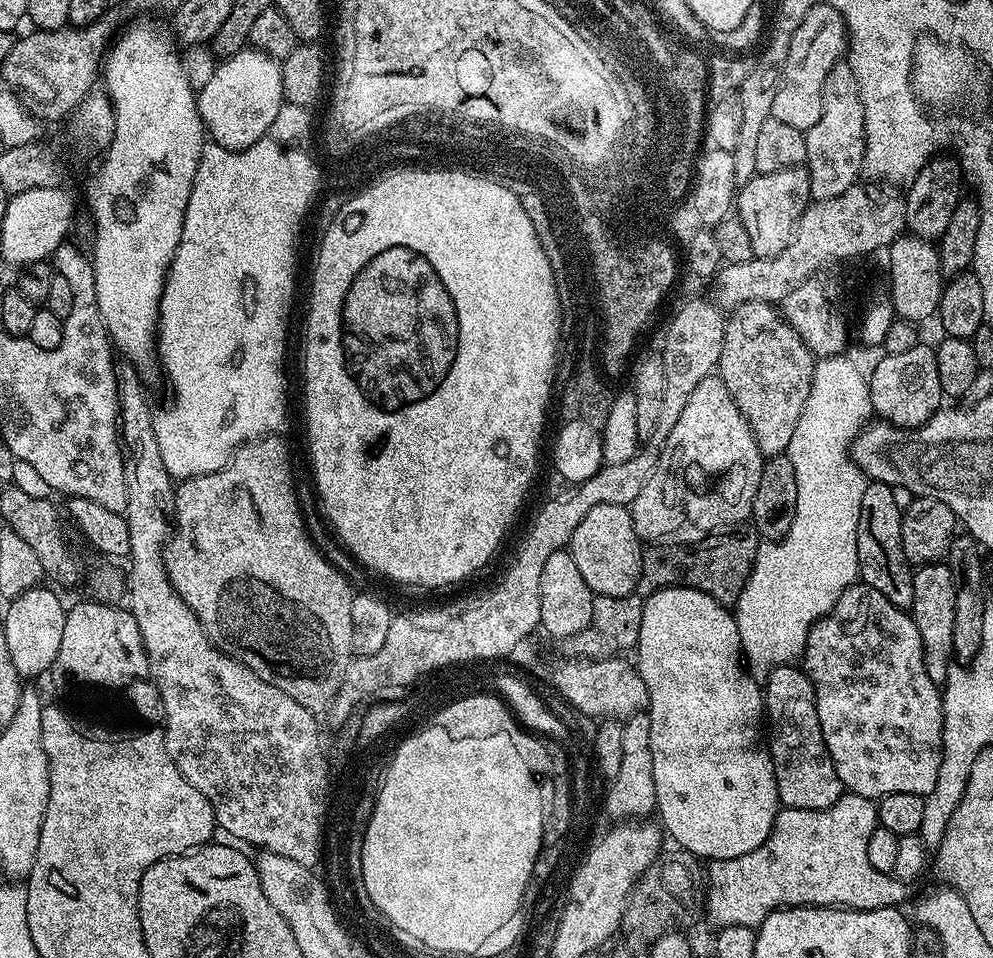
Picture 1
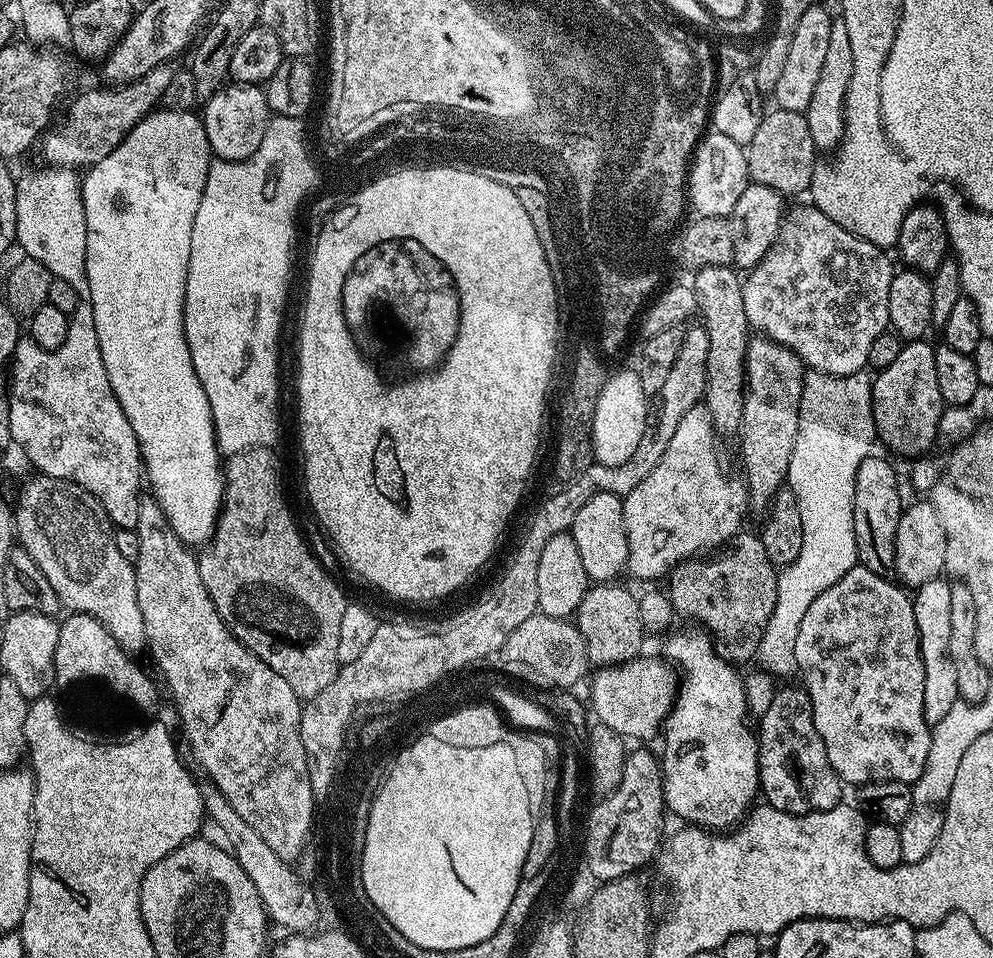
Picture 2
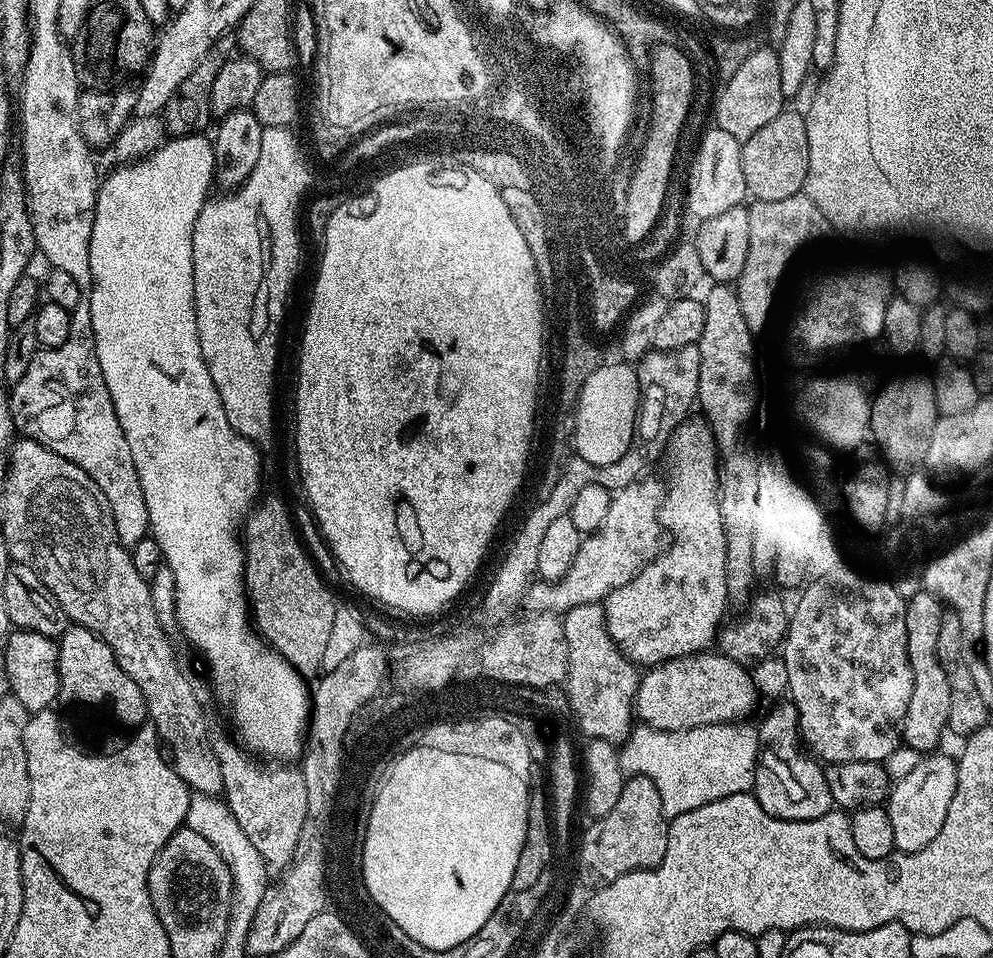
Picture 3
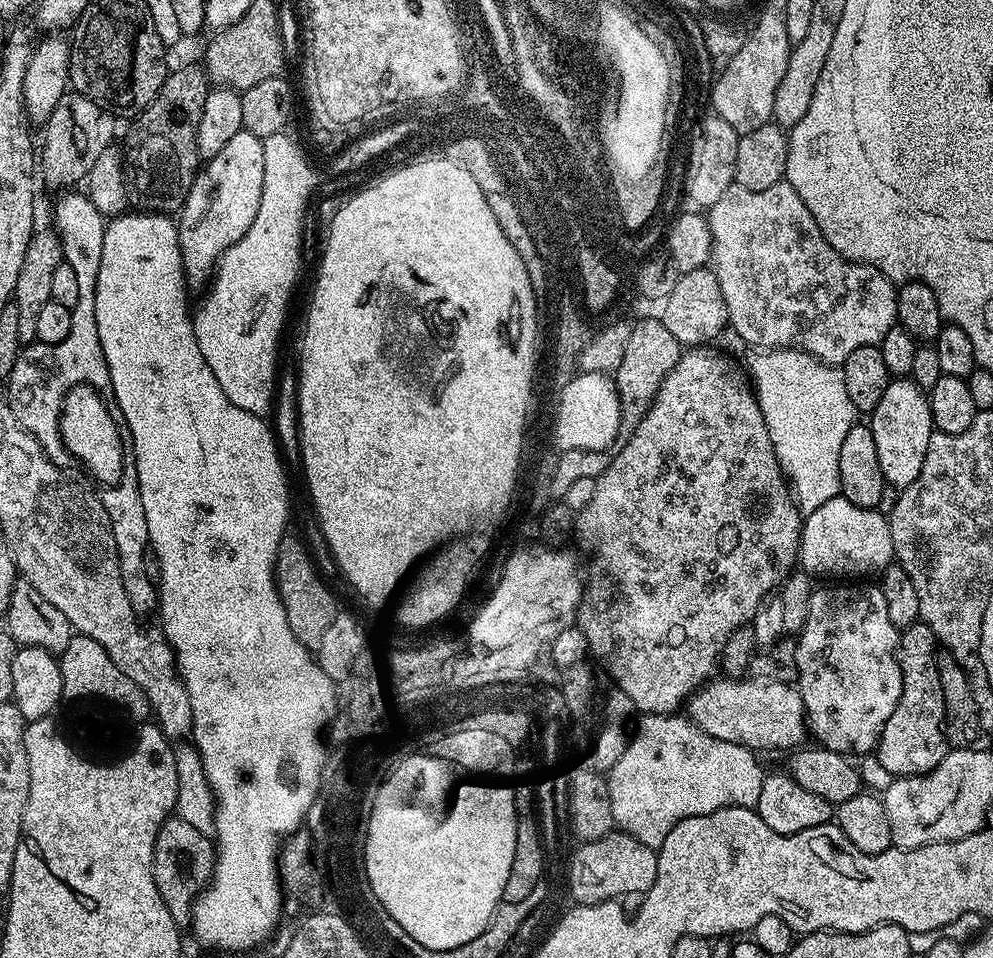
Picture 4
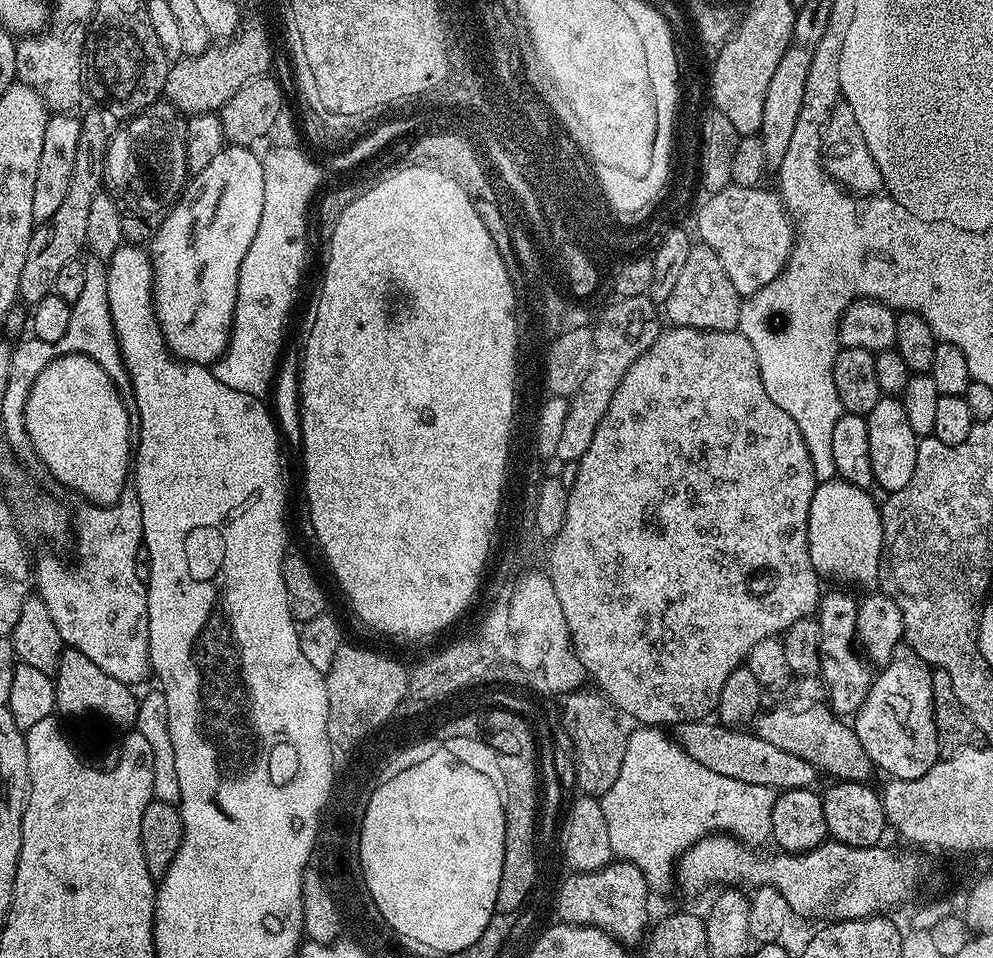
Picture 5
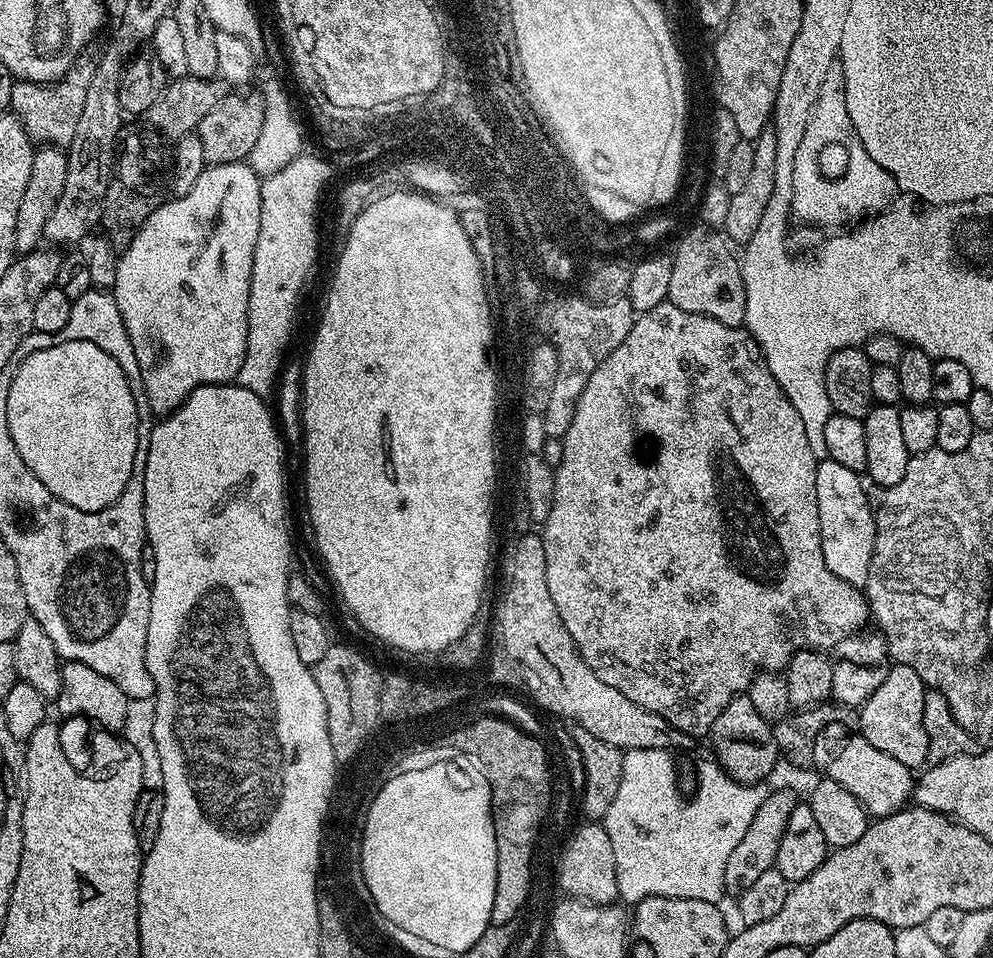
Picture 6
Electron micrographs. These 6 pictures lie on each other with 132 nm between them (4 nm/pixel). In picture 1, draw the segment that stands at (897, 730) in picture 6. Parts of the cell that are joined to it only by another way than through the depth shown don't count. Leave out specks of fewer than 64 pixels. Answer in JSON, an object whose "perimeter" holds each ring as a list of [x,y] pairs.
{"perimeter":[[[947,563],[921,564],[913,571],[914,598],[910,615],[922,634],[926,674],[938,686],[943,686],[948,677],[948,670],[954,660],[954,598],[958,587],[958,577]]]}

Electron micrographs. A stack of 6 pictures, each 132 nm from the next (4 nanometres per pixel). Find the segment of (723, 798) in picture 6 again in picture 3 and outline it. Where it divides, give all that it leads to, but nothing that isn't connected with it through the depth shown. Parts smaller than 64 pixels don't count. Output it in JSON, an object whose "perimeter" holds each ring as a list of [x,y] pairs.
{"perimeter":[[[749,721],[707,724],[677,732],[636,726],[627,740],[619,745],[618,751],[625,777],[645,776],[650,782],[654,782],[654,786],[658,786],[658,794],[662,794],[664,815],[671,818],[686,814],[690,810],[698,810],[698,806],[706,806],[706,802],[714,802],[730,794],[749,792],[755,787],[756,766],[759,760],[759,727]]]}

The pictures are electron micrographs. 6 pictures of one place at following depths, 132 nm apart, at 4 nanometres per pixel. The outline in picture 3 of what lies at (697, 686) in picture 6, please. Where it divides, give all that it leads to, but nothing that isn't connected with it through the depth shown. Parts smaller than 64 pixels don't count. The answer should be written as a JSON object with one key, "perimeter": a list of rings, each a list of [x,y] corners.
{"perimeter":[[[685,419],[684,423],[679,424],[666,445],[667,455],[672,455],[672,461],[668,464],[664,501],[660,504],[660,526],[670,534],[670,543],[634,579],[626,582],[626,586],[618,586],[618,590],[614,590],[602,602],[610,638],[637,666],[661,664],[679,656],[694,656],[697,652],[711,649],[717,643],[718,633],[725,623],[724,611],[727,613],[730,608],[716,440],[712,437],[712,429],[703,419],[692,419]]]}

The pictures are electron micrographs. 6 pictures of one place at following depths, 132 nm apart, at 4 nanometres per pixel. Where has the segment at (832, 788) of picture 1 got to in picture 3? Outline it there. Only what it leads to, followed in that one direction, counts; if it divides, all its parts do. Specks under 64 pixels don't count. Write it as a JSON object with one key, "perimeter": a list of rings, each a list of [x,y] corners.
{"perimeter":[[[791,702],[773,703],[768,717],[759,721],[759,760],[754,795],[757,802],[779,820],[813,820],[833,811],[834,801],[824,780],[824,768],[802,747],[800,718]]]}

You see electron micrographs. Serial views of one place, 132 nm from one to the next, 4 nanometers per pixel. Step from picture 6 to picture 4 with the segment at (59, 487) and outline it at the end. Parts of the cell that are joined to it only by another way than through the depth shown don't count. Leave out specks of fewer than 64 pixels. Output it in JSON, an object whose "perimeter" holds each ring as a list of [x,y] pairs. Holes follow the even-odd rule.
{"perimeter":[[[76,385],[64,397],[59,418],[63,447],[84,465],[104,486],[111,486],[126,474],[126,452],[122,450],[121,427],[108,412],[105,399],[91,385]],[[121,432],[121,434],[120,434]]]}

